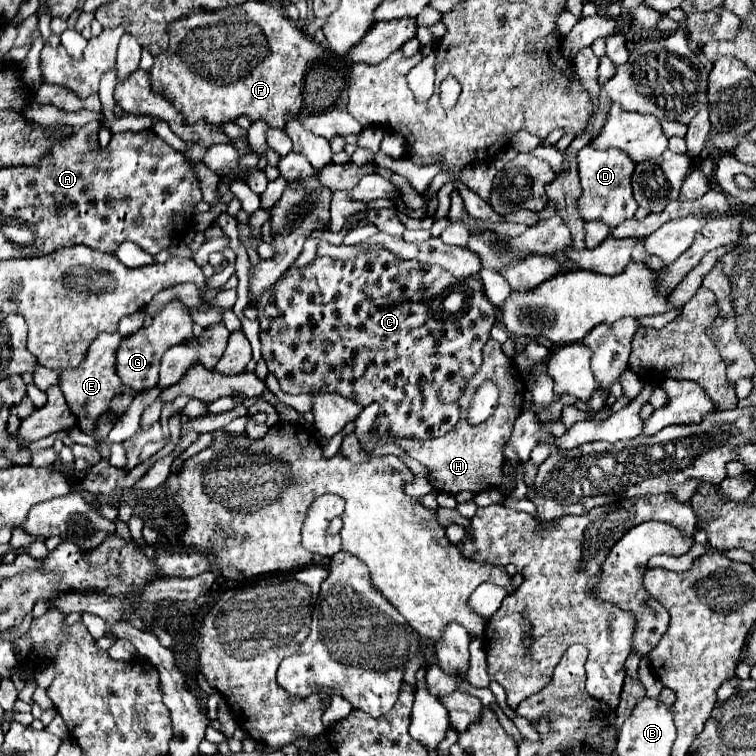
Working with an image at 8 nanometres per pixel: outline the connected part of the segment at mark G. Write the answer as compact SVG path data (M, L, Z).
M173 299L161 307L161 311L153 317L149 327L141 327L137 333L121 339L117 353L115 353L115 371L117 371L119 379L123 381L123 385L127 385L129 389L137 389L137 391L151 389L157 385L155 377L159 373L161 355L169 347L191 341L191 339L193 339L193 321L189 317L189 311L185 309L185 305L181 301Z

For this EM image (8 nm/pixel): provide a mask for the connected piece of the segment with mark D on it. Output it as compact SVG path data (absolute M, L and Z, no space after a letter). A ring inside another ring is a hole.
M583 147L577 153L579 159L579 175L581 175L581 195L577 197L577 211L583 217L583 221L603 221L609 227L631 219L637 209L637 201L633 199L631 191L631 173L635 169L635 163L617 149L597 151L593 147Z

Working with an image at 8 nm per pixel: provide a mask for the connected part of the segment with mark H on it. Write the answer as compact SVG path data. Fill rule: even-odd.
M489 339L483 347L483 365L477 371L475 379L467 385L467 393L461 399L461 419L459 425L447 433L443 439L431 441L403 441L405 451L427 467L427 481L433 485L433 493L449 493L457 495L461 491L487 491L501 487L505 479L505 459L501 453L501 443L505 443L513 431L513 423L521 413L525 397L525 381L523 375L517 371L513 361L503 353L501 345ZM483 381L493 381L499 389L499 405L495 413L481 425L467 423L467 409L469 401L473 399L475 391L481 387Z

